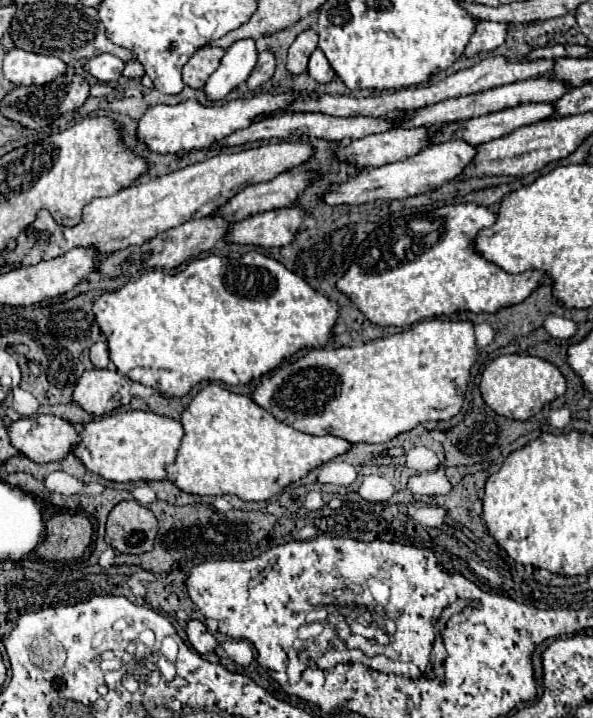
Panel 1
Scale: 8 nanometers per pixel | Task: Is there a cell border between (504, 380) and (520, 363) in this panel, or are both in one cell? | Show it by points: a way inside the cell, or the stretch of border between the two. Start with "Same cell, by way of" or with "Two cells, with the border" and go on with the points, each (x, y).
Same cell, by way of (511, 372)

